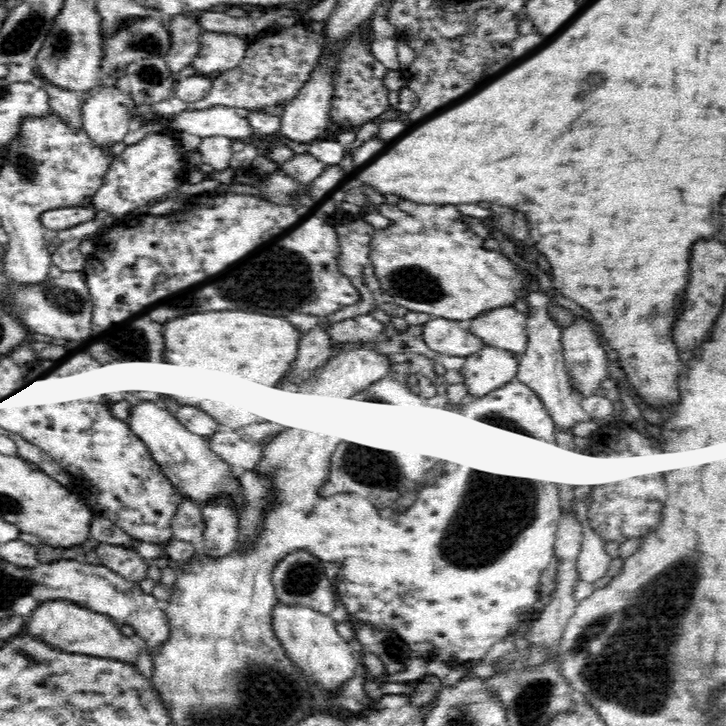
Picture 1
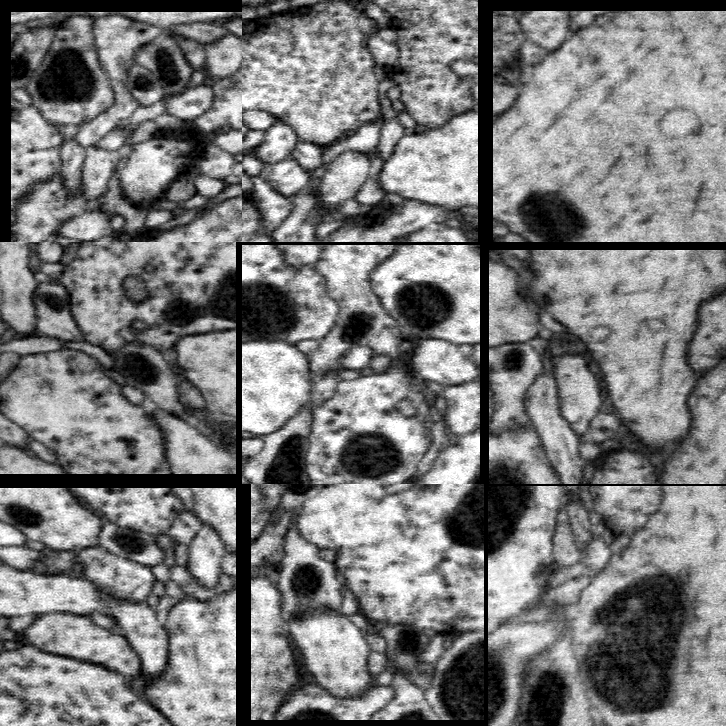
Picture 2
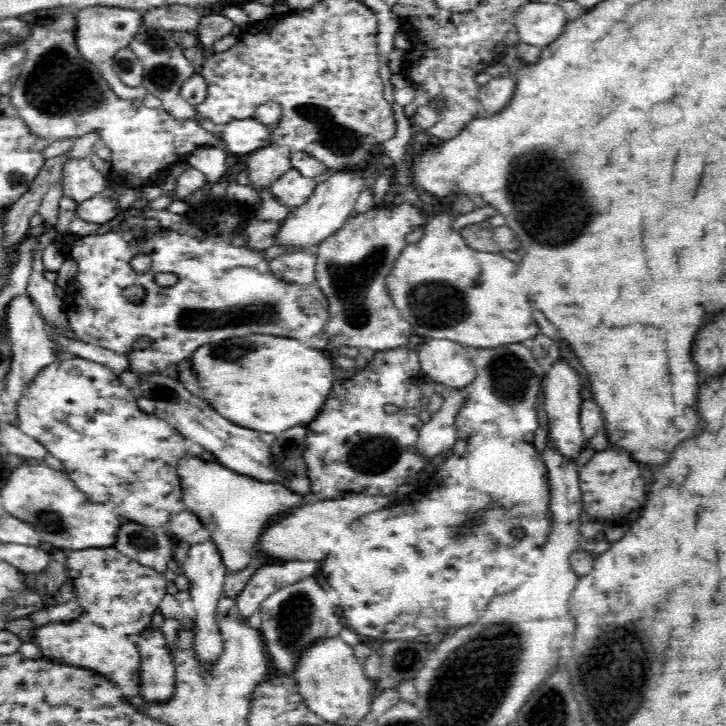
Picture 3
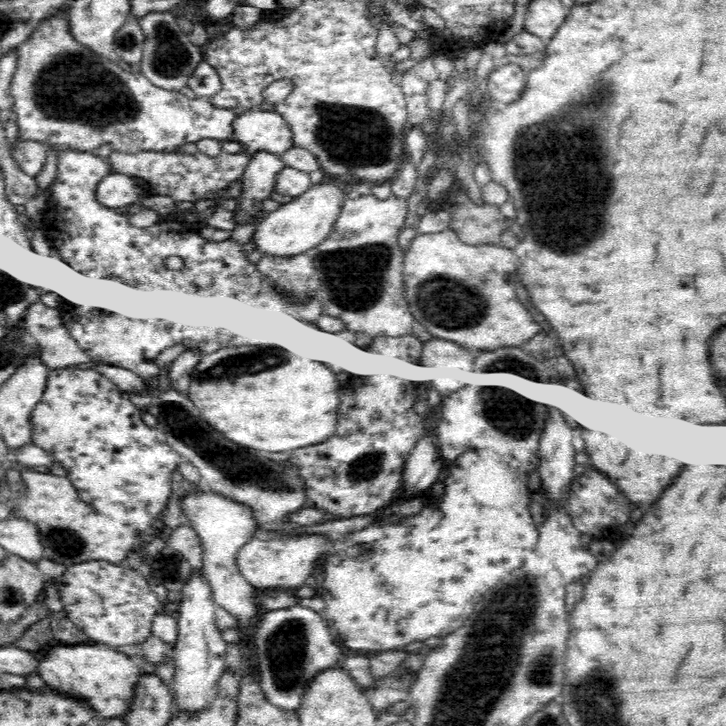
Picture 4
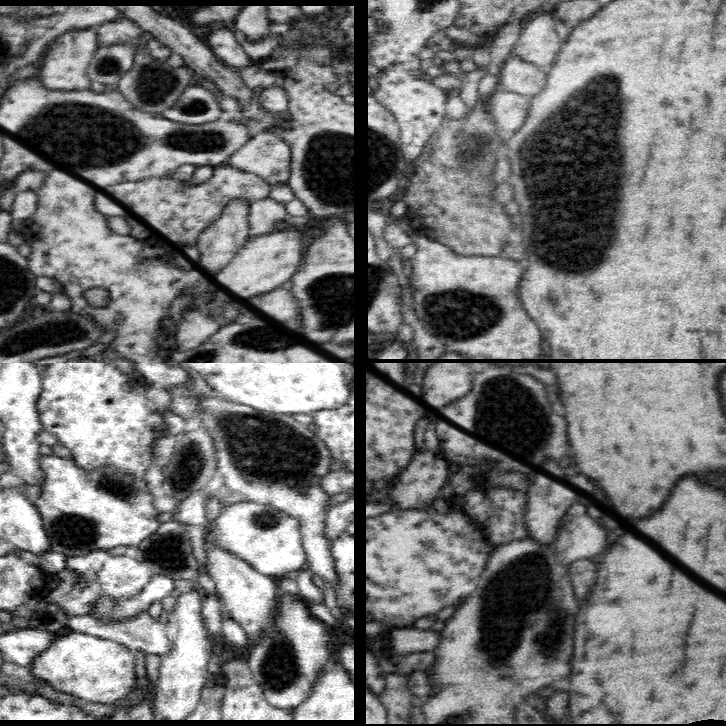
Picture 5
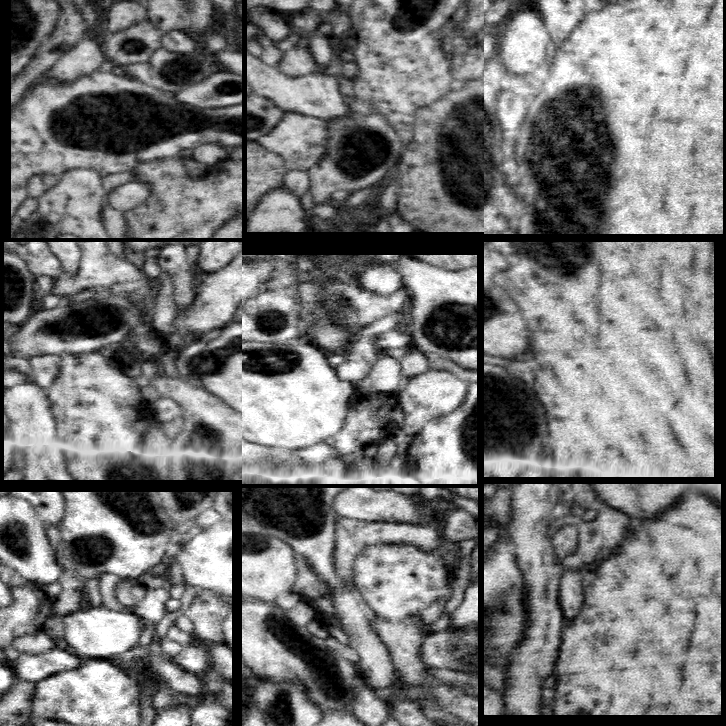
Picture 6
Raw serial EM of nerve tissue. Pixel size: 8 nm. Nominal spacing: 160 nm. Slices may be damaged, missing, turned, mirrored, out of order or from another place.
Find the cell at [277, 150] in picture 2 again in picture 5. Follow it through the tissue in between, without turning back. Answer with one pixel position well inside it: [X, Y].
[218, 245]

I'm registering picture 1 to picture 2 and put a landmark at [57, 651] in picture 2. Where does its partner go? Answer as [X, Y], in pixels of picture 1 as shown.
[60, 655]

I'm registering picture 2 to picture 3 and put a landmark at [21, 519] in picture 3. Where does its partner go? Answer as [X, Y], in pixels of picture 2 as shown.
[14, 522]

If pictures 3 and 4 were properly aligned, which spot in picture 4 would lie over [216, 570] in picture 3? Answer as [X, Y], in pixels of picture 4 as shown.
[212, 583]

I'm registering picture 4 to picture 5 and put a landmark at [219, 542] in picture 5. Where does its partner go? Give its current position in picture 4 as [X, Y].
[219, 571]

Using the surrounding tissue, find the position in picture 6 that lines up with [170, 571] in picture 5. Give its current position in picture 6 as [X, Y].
[170, 591]

